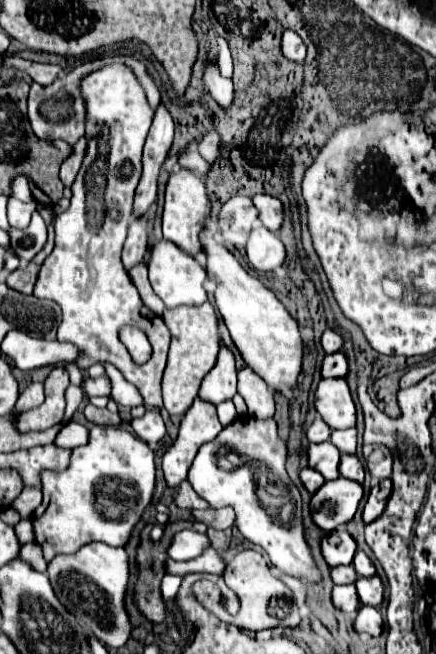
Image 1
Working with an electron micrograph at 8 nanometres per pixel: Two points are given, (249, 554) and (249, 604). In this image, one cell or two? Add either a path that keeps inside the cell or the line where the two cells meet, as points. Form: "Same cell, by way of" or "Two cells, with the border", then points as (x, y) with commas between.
Same cell, by way of (249, 579)

